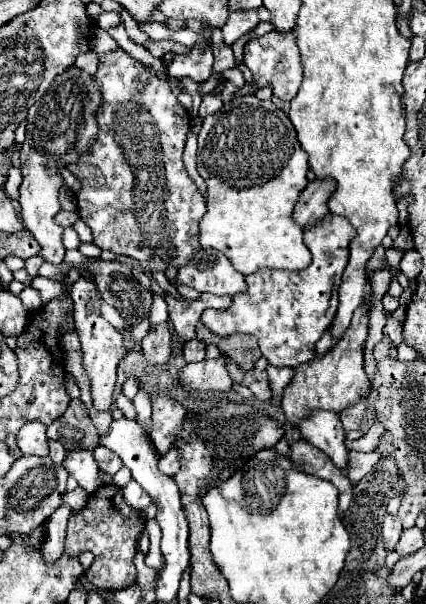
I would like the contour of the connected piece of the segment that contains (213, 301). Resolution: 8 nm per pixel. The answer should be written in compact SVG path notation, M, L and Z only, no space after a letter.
M201 294L201 300L175 300L171 296L165 296L169 306L169 320L173 322L173 330L181 342L189 342L195 338L195 324L201 318L203 310L207 308L229 308L231 298L219 298L213 294Z

